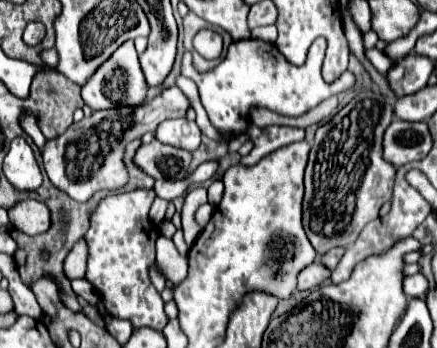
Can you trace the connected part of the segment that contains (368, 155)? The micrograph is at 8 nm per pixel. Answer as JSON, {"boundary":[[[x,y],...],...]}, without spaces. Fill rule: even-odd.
{"boundary":[[[365,90],[359,92],[329,122],[317,128],[309,152],[309,162],[305,168],[305,196],[303,196],[303,228],[317,254],[325,254],[335,246],[347,248],[351,242],[357,240],[357,234],[363,230],[363,226],[379,216],[381,206],[391,200],[395,168],[381,158],[381,138],[391,118],[393,118],[393,104],[381,92]]]}

